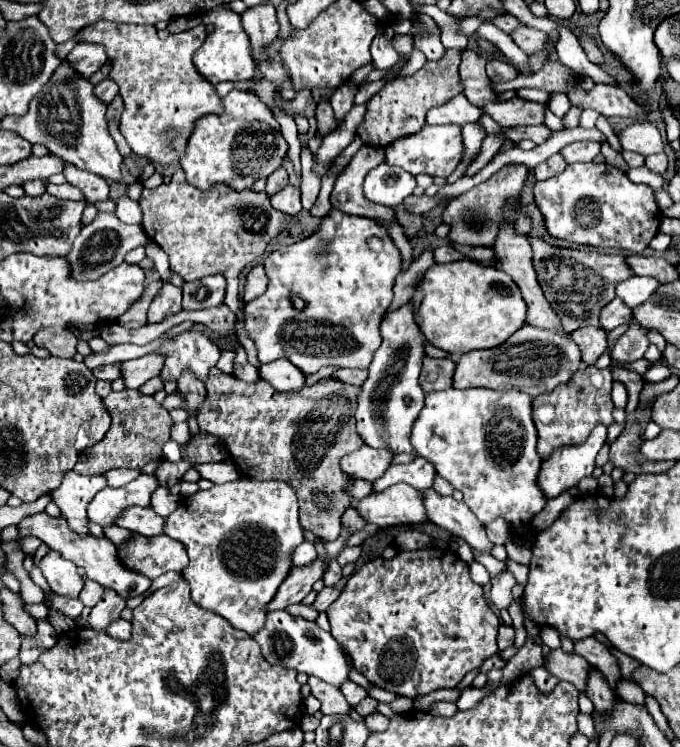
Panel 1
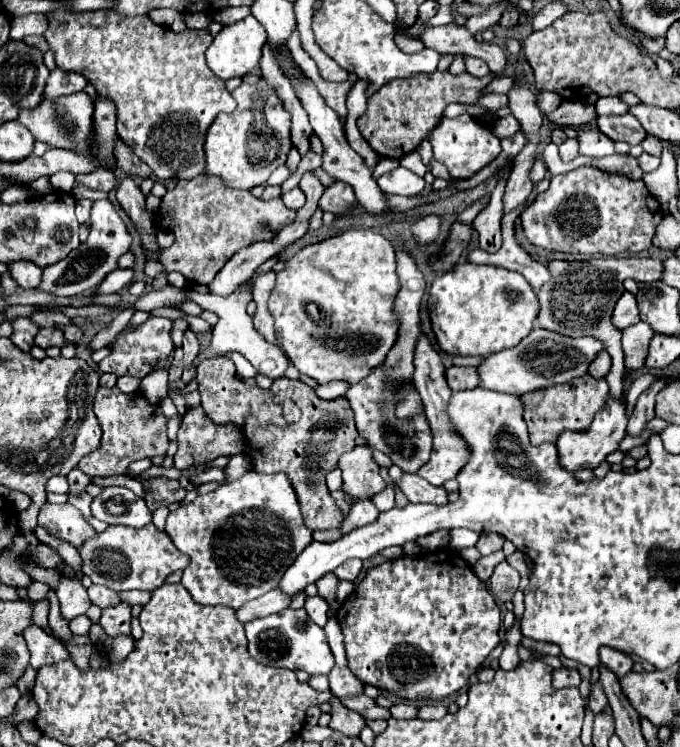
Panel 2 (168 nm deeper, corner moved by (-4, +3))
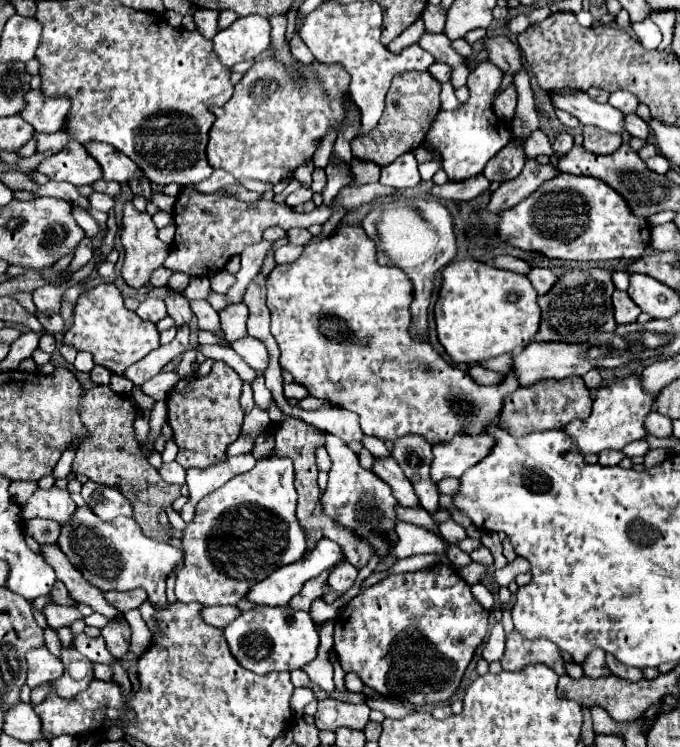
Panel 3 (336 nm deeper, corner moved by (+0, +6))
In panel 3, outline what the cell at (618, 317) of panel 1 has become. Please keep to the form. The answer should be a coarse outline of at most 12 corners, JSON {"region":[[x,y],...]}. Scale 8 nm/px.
{"region":[[614,291],[618,325],[634,323],[642,313],[626,291]]}

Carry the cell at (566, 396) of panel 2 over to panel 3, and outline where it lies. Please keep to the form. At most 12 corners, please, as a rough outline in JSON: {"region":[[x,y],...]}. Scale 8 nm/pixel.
{"region":[[582,377],[518,387],[498,425],[516,437],[586,419]]}

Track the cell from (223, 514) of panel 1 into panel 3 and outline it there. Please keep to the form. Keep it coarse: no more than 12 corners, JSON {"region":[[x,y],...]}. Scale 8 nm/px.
{"region":[[292,461],[232,477],[184,529],[182,603],[236,605],[296,563]]}

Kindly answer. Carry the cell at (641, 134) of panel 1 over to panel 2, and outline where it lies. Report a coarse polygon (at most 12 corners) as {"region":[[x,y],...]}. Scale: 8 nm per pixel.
{"region":[[632,114],[598,116],[598,128],[612,140],[642,144],[646,130]]}

